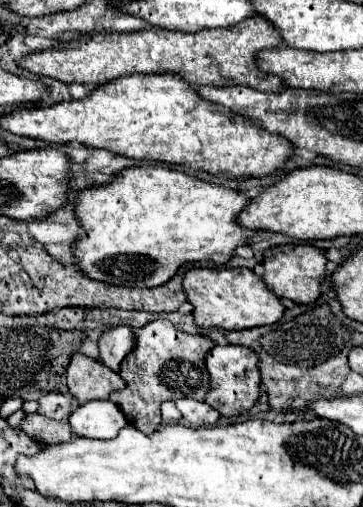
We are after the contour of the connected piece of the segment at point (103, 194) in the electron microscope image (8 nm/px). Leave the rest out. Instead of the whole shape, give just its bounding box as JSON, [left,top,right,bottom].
[75,164,257,288]

